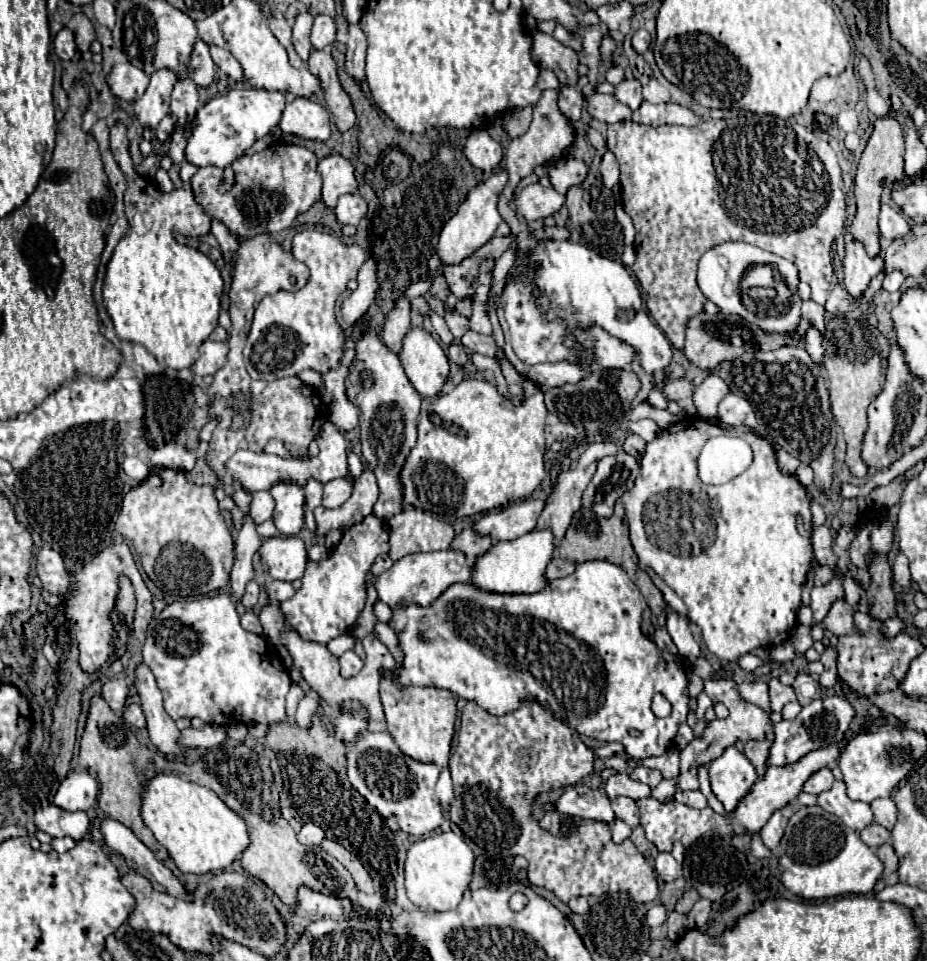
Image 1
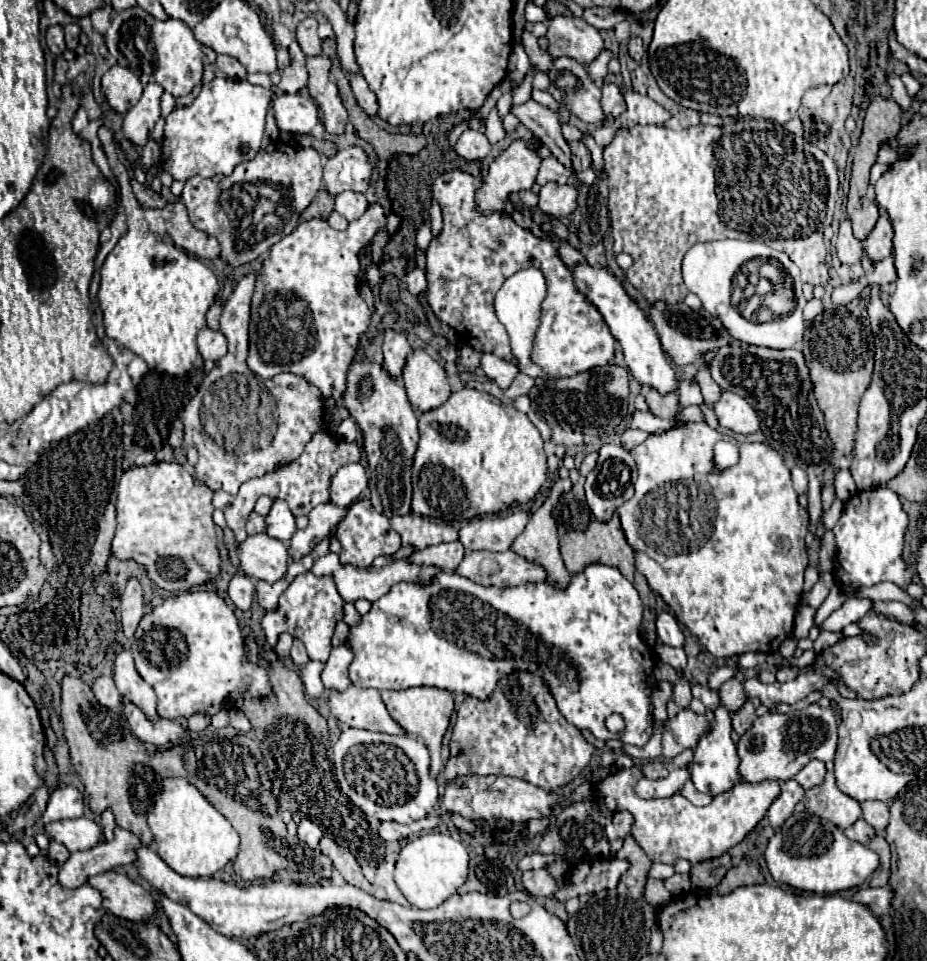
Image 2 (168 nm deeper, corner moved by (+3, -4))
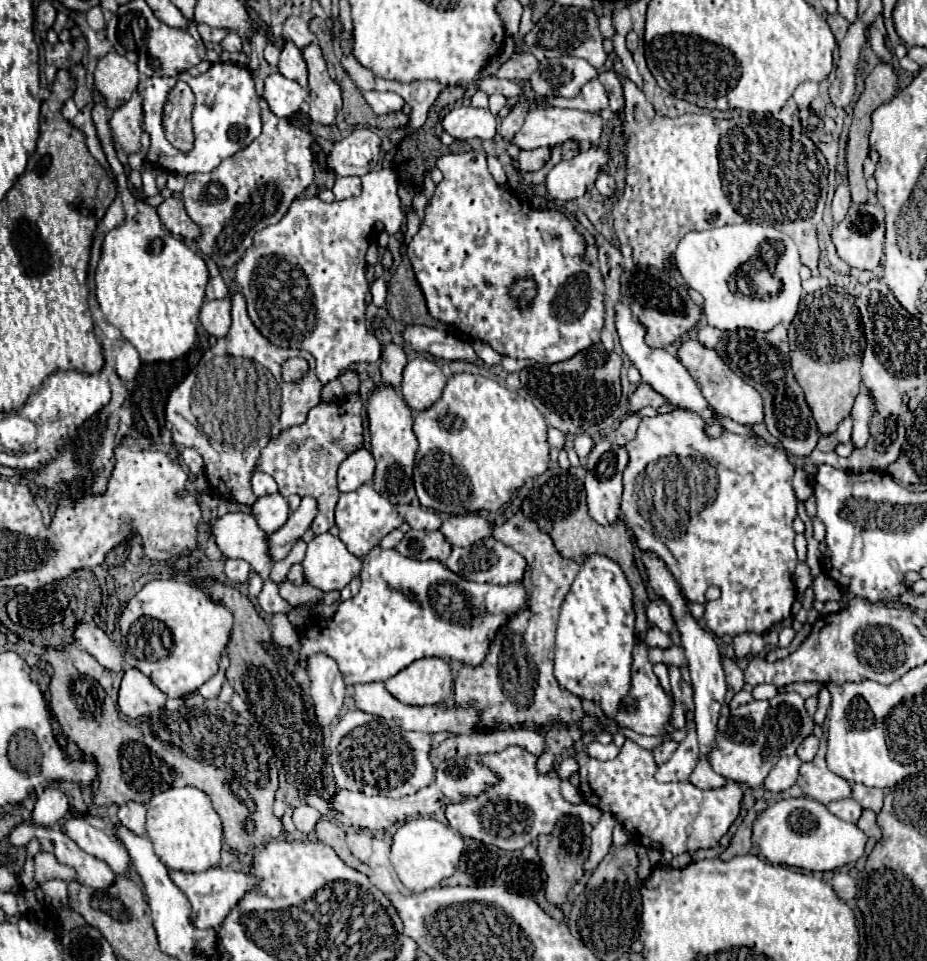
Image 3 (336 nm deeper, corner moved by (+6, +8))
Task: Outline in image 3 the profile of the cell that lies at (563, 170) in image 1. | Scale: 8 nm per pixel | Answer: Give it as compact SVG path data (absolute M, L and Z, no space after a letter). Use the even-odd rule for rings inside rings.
M533 148L533 150L521 150L519 152L519 166L525 172L539 170L549 160L551 150L549 148Z

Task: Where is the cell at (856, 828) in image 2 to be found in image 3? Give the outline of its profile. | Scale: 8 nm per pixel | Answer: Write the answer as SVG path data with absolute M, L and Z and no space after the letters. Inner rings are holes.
M841 798L841 800L833 800L827 804L827 808L839 816L841 820L847 820L847 822L855 822L859 818L859 812L863 810L853 798Z

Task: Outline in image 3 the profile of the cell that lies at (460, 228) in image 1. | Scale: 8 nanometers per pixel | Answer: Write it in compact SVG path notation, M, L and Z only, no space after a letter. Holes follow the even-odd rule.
M543 108L529 112L521 132L513 138L513 144L519 148L539 148L539 146L557 146L571 138L597 142L603 130L603 120L595 112L583 112L583 110L569 110L569 108Z

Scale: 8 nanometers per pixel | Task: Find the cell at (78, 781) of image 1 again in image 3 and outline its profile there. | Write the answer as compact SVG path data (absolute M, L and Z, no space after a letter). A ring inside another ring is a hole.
M47 788L35 802L33 822L41 826L55 826L69 812L67 796L57 788Z

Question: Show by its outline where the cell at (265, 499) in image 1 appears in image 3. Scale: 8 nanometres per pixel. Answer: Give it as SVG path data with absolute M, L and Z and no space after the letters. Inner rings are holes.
M255 472L253 474L253 492L255 492L255 496L275 494L277 492L277 482L265 472Z

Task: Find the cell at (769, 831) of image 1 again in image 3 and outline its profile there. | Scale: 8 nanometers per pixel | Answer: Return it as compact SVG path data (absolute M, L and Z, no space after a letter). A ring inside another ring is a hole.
M797 756L779 758L779 762L771 768L771 772L765 780L765 788L771 792L783 792L789 786L793 786L797 782L799 764L801 764L801 760Z

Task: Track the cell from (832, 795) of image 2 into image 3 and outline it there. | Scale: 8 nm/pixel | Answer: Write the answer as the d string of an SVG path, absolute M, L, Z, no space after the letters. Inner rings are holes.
M823 736L815 758L811 762L801 764L797 786L803 790L805 796L811 796L823 804L829 804L831 800L849 798L851 784L845 778L833 774L825 766L825 750L827 750L827 738Z

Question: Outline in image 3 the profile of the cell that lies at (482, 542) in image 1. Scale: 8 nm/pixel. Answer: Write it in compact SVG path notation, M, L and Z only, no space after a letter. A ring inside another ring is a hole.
M409 530L403 540L395 546L395 550L401 556L413 558L413 560L437 560L445 562L451 554L451 544L443 540L443 534L439 530L427 532L427 530Z

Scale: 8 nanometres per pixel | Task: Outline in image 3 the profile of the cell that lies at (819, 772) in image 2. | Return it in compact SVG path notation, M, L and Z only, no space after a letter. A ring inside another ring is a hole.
M811 734L811 736L807 736L807 738L801 742L801 746L797 748L797 756L799 756L803 762L813 760L813 756L815 756L815 752L817 752L817 746L819 746L819 740L817 740L815 734Z

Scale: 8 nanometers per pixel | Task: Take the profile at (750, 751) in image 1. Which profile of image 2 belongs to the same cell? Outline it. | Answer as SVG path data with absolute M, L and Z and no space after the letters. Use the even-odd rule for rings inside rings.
M748 700L748 702L744 704L744 708L734 714L734 718L732 718L732 728L734 728L738 734L744 734L744 732L748 732L748 730L752 728L752 724L754 724L756 718L758 718L758 716L756 716L756 708L754 708L754 704Z

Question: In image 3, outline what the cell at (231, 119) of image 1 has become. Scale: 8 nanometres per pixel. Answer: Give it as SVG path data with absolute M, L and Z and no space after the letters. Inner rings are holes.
M217 62L217 64L211 64L211 68L201 76L189 76L187 72L179 72L177 76L171 76L171 78L151 76L139 82L137 92L143 102L141 126L149 134L149 148L147 148L145 160L157 168L163 168L181 176L187 176L193 172L211 172L225 158L247 148L261 134L259 98L255 94L255 82L251 78L251 72L245 66ZM177 80L187 82L197 100L193 108L195 142L193 142L193 150L189 152L181 152L171 142L167 142L165 130L163 130L163 108L167 102L167 94L171 92Z

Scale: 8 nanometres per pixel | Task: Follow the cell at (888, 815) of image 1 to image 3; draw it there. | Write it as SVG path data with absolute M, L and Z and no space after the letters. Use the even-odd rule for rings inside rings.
M853 784L853 794L851 794L863 808L871 808L873 812L879 812L883 806L885 792L879 788L867 788L863 784Z

